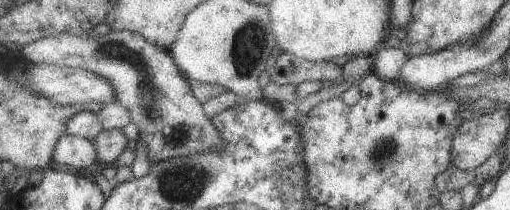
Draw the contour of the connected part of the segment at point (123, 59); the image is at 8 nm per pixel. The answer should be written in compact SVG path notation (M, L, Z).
M113 30L107 35L85 37L59 34L19 48L33 65L83 68L106 77L116 89L116 101L131 112L132 122L140 131L139 141L147 143L150 163L220 148L219 130L205 113L202 103L195 98L189 79L181 73L171 51L147 41L140 33Z

